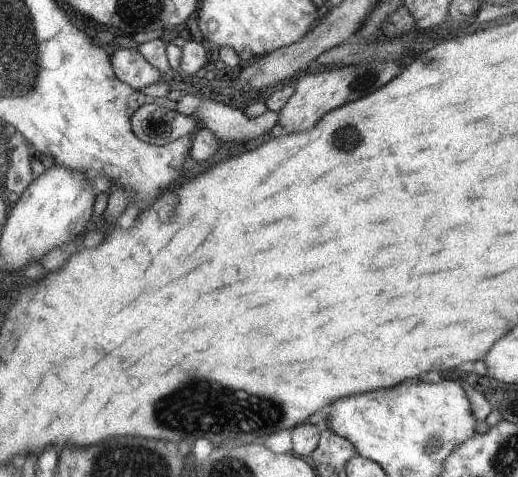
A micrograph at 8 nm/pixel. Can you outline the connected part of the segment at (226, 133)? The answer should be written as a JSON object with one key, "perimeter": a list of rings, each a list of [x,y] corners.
{"perimeter":[[[186,94],[179,98],[177,103],[178,111],[185,117],[195,116],[200,122],[201,127],[208,129],[210,132],[215,133],[217,138],[223,140],[229,144],[244,144],[248,140],[255,140],[259,136],[265,136],[265,134],[271,133],[271,130],[275,128],[275,124],[279,120],[279,112],[272,112],[267,110],[263,115],[249,119],[241,110],[233,110],[229,106],[219,101],[211,100],[209,97],[197,97],[192,94]]]}

